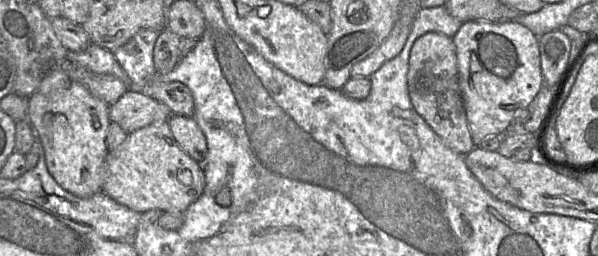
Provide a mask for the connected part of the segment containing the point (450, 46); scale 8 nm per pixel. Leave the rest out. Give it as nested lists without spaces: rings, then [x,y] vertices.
[[[438,32],[420,36],[410,52],[407,84],[414,109],[443,143],[460,155],[470,153],[476,145],[472,140],[461,94],[453,38]]]

